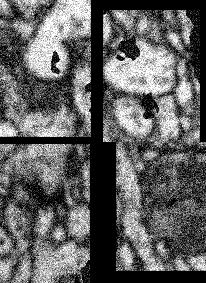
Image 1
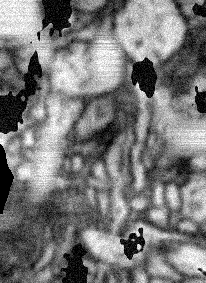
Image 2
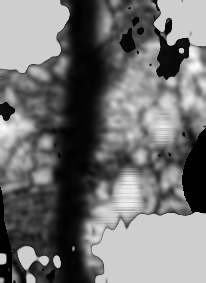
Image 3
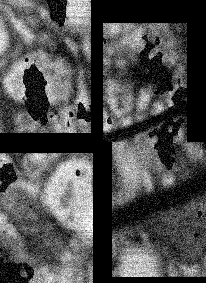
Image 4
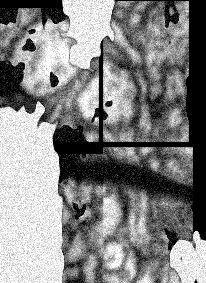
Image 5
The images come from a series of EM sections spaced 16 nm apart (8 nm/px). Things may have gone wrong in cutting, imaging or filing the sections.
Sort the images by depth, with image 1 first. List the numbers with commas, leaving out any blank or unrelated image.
1, 4, 5, 3, 2

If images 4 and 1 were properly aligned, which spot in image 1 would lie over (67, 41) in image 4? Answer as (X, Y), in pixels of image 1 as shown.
(167, 29)

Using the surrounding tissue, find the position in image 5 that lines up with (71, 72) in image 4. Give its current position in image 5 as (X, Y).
(135, 89)

